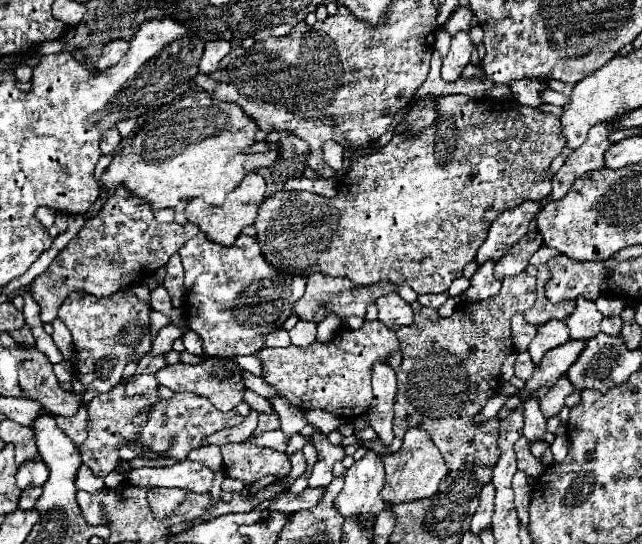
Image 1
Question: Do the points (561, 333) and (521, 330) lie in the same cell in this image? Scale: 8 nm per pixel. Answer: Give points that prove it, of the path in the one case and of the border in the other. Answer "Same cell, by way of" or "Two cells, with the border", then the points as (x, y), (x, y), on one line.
Two cells, with the border (527, 350), (529, 343), (531, 342), (531, 339), (533, 339), (533, 337), (535, 337), (536, 335), (537, 328)

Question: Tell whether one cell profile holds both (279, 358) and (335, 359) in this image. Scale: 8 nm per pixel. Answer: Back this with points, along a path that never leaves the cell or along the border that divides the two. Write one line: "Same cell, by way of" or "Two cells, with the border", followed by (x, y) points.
Same cell, by way of (329, 368)

